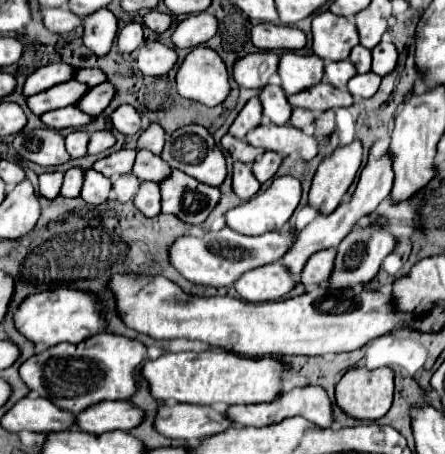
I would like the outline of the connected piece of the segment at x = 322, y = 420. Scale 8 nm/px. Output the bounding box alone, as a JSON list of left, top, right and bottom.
[226,387,334,429]

